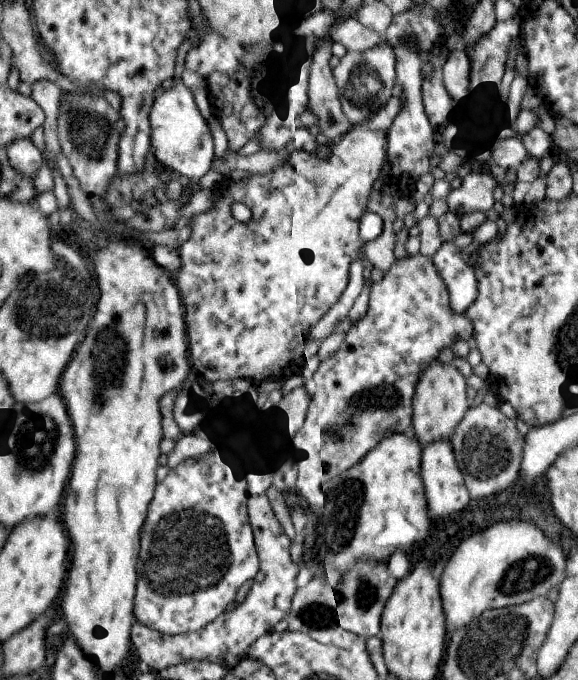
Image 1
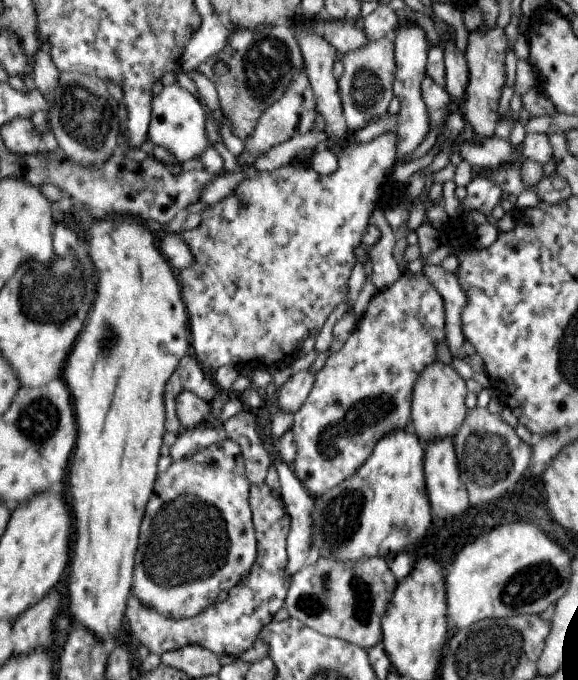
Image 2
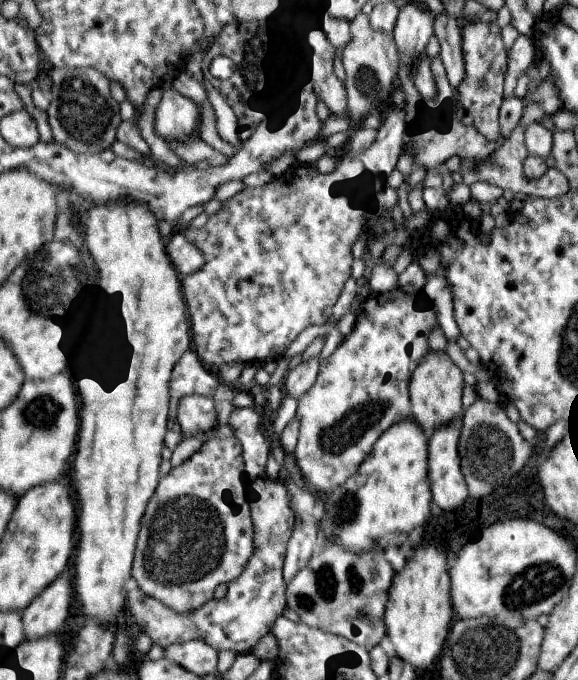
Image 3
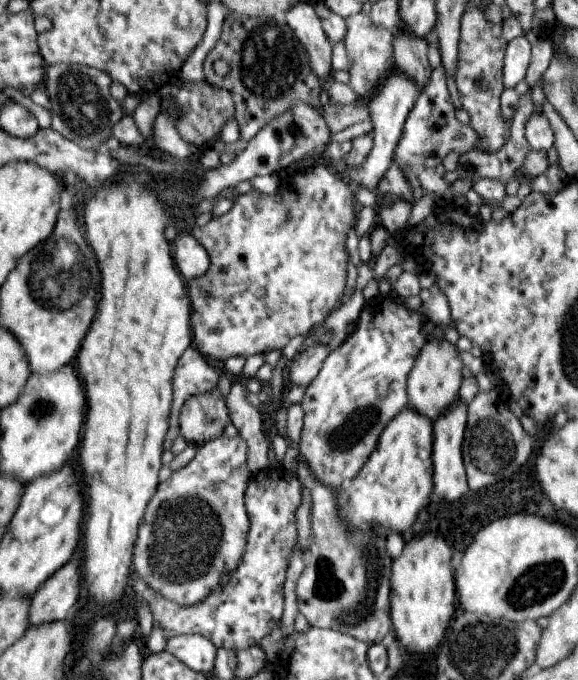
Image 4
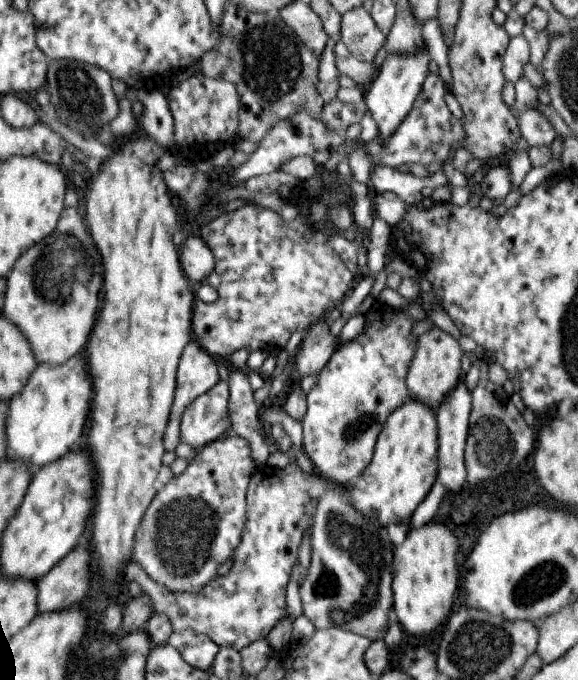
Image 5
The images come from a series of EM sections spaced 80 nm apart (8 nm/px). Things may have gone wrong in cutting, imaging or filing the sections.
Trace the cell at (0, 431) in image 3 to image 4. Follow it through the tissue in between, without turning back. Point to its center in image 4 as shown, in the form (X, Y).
(39, 433)

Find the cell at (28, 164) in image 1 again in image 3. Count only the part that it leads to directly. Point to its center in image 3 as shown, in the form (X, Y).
(19, 128)

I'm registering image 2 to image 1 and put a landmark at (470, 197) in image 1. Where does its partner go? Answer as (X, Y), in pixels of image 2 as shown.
(471, 207)

